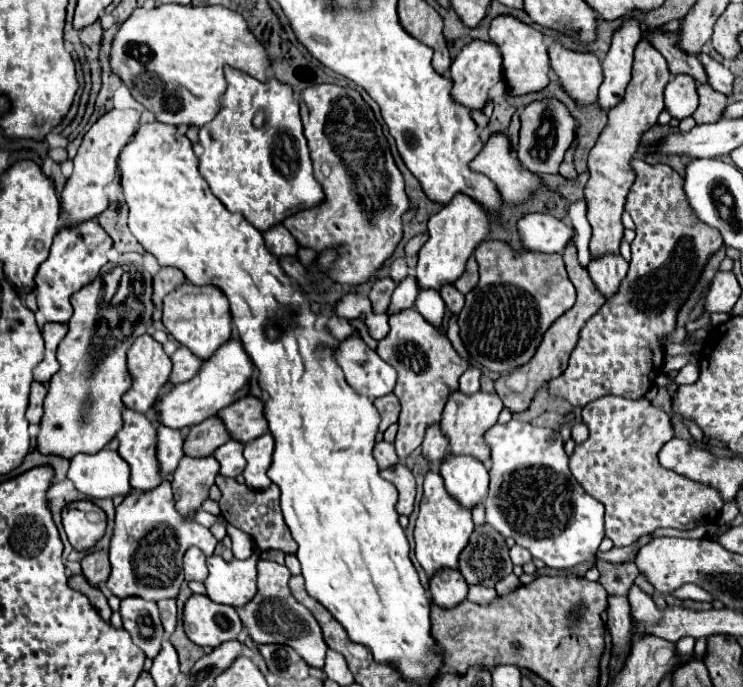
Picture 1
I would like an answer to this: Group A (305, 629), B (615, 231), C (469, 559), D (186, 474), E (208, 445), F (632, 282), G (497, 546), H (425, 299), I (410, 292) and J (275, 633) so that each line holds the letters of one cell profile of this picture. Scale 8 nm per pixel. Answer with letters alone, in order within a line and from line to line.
A J
B
C G
D
E
F
H
I

